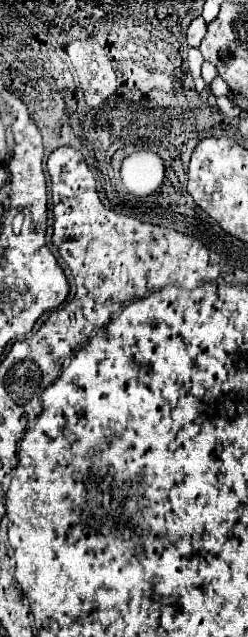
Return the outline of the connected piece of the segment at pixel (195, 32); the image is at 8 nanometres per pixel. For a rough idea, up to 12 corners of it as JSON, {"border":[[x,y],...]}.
{"border":[[194,18],[186,32],[188,44],[198,48],[206,36],[204,18]]}

